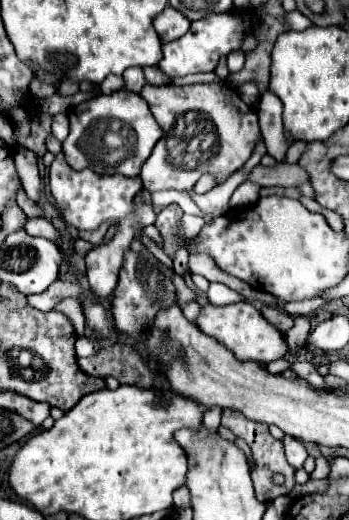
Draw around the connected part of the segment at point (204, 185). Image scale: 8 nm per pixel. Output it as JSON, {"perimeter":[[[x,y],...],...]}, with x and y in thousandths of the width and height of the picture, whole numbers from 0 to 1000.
{"perimeter":[[[582,335],[570,346],[564,346],[564,354],[559,354],[559,369],[564,373],[587,373],[587,369],[599,369],[605,362],[616,362],[622,358],[622,346],[616,346],[616,338],[610,335]]]}

